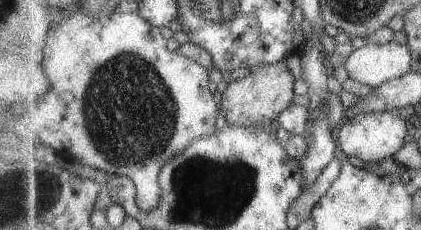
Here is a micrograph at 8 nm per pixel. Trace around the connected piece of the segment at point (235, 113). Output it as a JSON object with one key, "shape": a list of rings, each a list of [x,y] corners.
{"shape":[[[289,60],[271,65],[252,67],[251,73],[242,80],[231,82],[223,94],[220,111],[231,125],[255,127],[260,124],[274,123],[288,107],[293,105],[297,93],[297,77],[291,70]]]}

